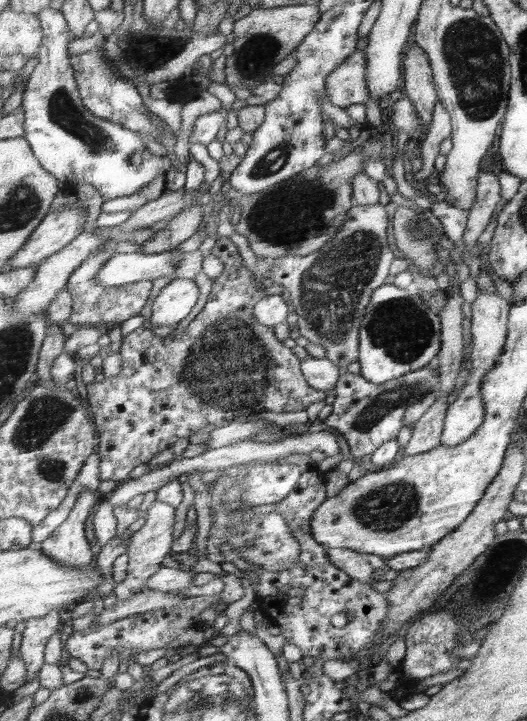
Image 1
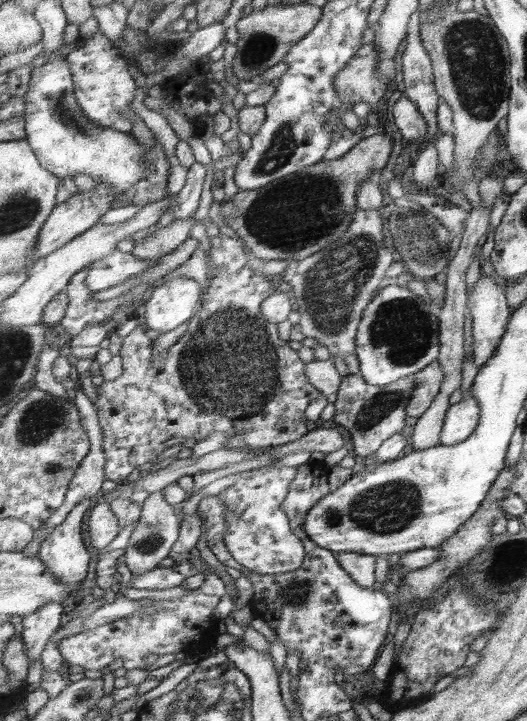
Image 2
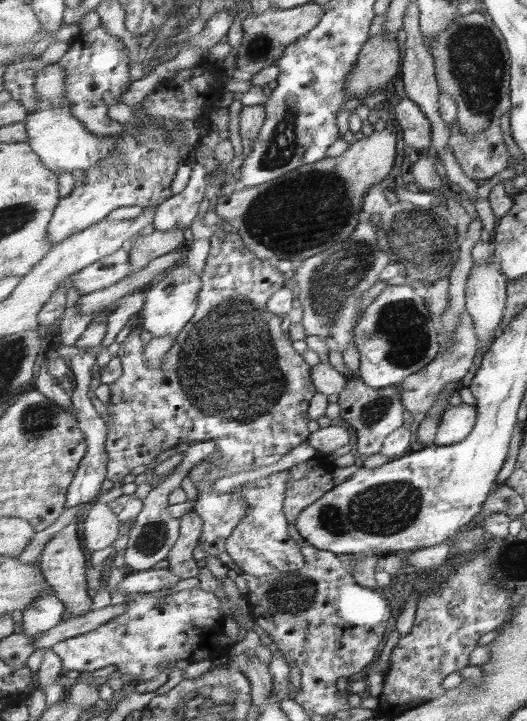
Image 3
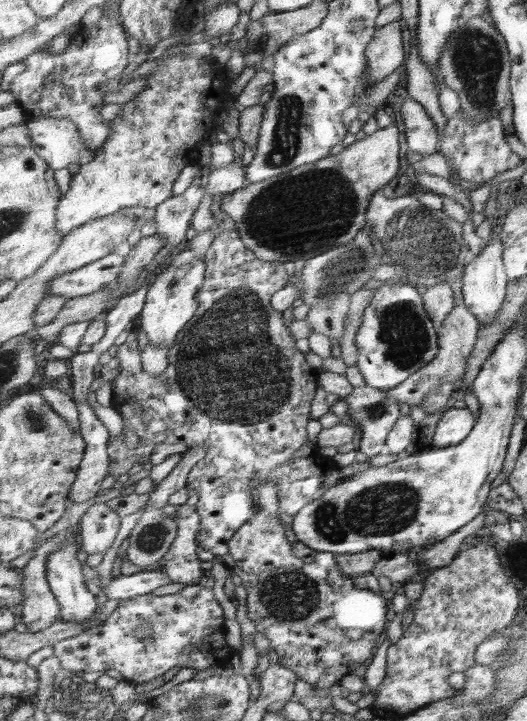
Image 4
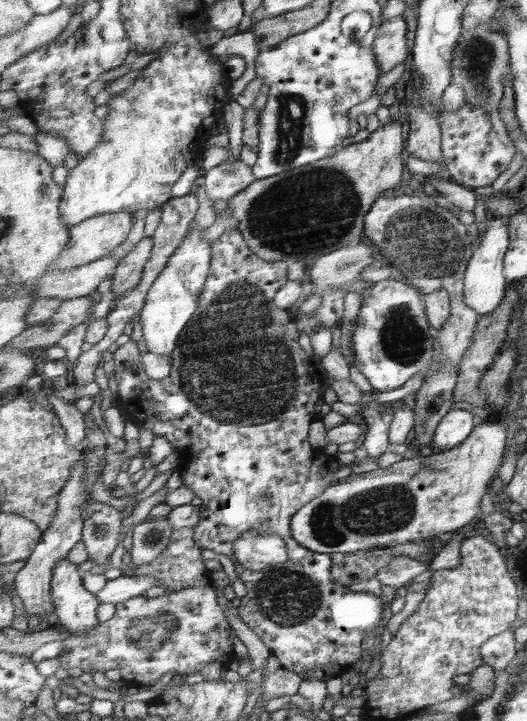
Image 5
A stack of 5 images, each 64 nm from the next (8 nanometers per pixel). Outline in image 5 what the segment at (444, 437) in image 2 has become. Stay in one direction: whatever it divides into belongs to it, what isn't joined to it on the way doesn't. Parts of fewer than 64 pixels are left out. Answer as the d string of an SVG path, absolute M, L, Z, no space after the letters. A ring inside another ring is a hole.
M453 408L441 420L434 436L433 450L453 450L461 446L475 430L473 411Z

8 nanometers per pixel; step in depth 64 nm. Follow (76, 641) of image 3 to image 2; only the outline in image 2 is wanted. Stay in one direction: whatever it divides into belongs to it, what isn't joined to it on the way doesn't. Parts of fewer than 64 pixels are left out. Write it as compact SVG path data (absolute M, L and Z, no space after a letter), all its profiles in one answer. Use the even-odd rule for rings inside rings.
M190 590L177 600L152 600L151 605L137 609L125 618L64 638L59 644L59 651L67 666L79 666L84 670L102 671L120 658L125 670L149 672L149 654L157 657L171 654L177 658L186 654L196 656L198 652L207 652L200 649L215 648L215 640L220 634L215 616L219 600L218 595L204 594L198 590Z

